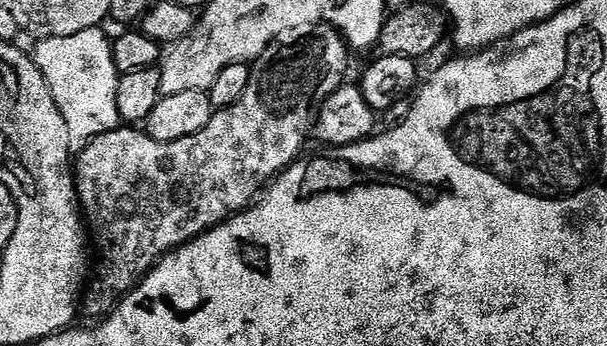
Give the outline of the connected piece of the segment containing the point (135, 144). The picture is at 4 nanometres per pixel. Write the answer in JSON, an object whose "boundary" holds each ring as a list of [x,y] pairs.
{"boundary":[[[321,25],[309,34],[313,33],[314,35],[309,35],[306,39],[301,39],[298,43],[291,44],[290,47],[277,45],[259,56],[252,64],[249,72],[247,93],[243,93],[243,97],[239,97],[239,101],[235,105],[214,110],[211,121],[207,121],[207,125],[203,125],[203,129],[199,129],[199,133],[191,133],[191,137],[183,137],[179,141],[171,141],[170,143],[160,143],[152,139],[151,136],[146,135],[144,130],[134,129],[129,125],[122,125],[111,133],[103,133],[99,137],[95,137],[91,142],[86,143],[84,147],[80,148],[78,155],[81,156],[78,159],[76,156],[75,159],[77,197],[84,218],[87,220],[87,227],[91,232],[92,242],[93,239],[97,242],[97,251],[105,258],[105,263],[109,266],[103,268],[98,273],[97,280],[94,283],[92,280],[84,292],[83,311],[84,314],[86,311],[90,315],[90,320],[100,321],[104,319],[157,266],[157,262],[160,259],[164,259],[176,247],[182,247],[184,243],[190,243],[191,240],[198,239],[203,233],[207,233],[213,227],[217,227],[220,223],[225,222],[226,219],[229,219],[233,215],[238,215],[240,211],[250,206],[281,172],[302,158],[304,151],[301,150],[304,149],[305,142],[311,139],[315,131],[317,112],[325,104],[327,97],[331,97],[331,93],[335,93],[341,88],[341,84],[346,82],[348,75],[345,74],[349,71],[349,55],[351,56],[351,48],[345,42],[344,35],[340,31],[336,31],[334,27]]]}

